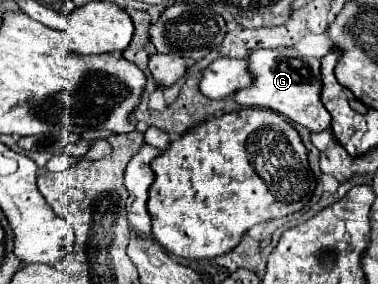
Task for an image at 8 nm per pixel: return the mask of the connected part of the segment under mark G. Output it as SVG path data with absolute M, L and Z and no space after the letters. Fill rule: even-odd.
M296 48L280 50L256 50L248 58L250 70L256 76L254 88L246 88L234 94L234 100L242 106L262 106L276 110L290 120L302 124L310 132L319 133L330 127L331 115L322 104L322 74L320 60L300 56Z

